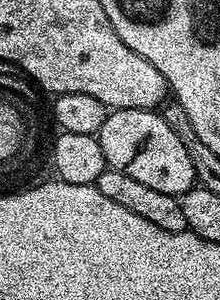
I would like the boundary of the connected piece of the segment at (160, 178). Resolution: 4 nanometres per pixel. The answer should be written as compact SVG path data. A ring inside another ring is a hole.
M115 110L110 112L99 135L105 165L124 172L159 192L183 195L197 182L197 173L183 148L183 140L175 136L171 124L157 110Z

